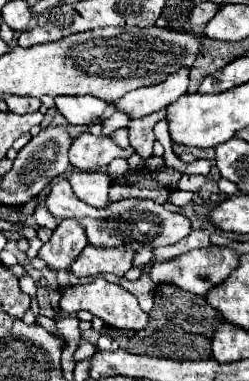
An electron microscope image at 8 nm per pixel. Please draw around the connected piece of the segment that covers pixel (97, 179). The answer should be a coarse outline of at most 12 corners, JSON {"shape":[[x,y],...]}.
{"shape":[[76,171],[70,185],[78,199],[102,209],[110,203],[106,173]]}

